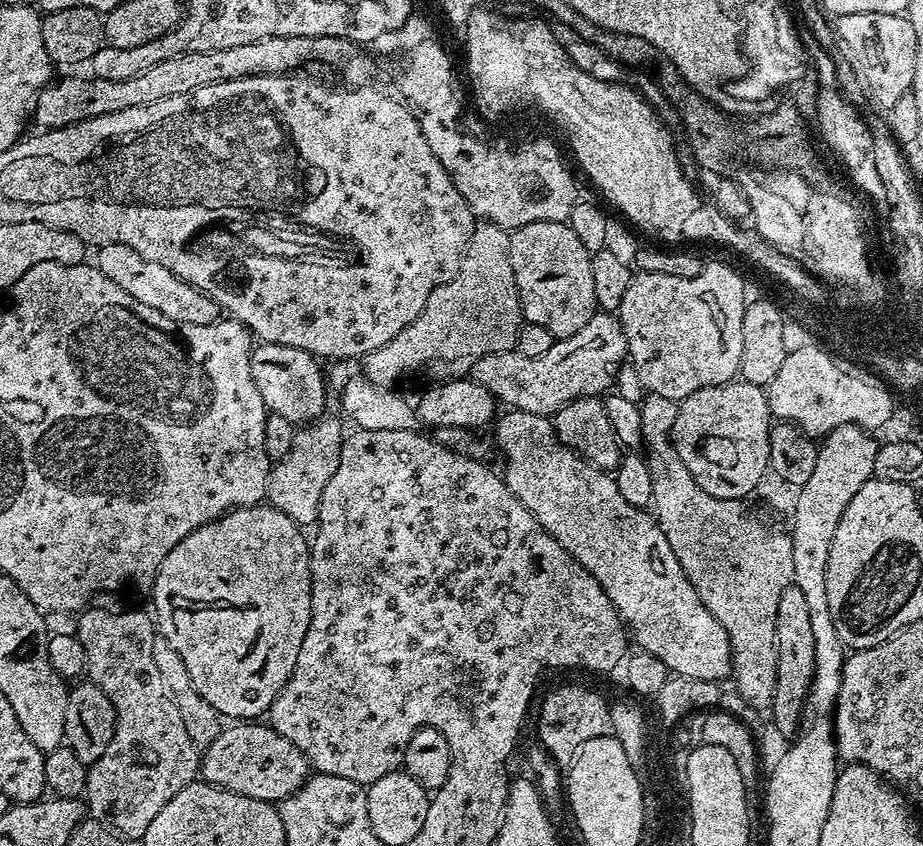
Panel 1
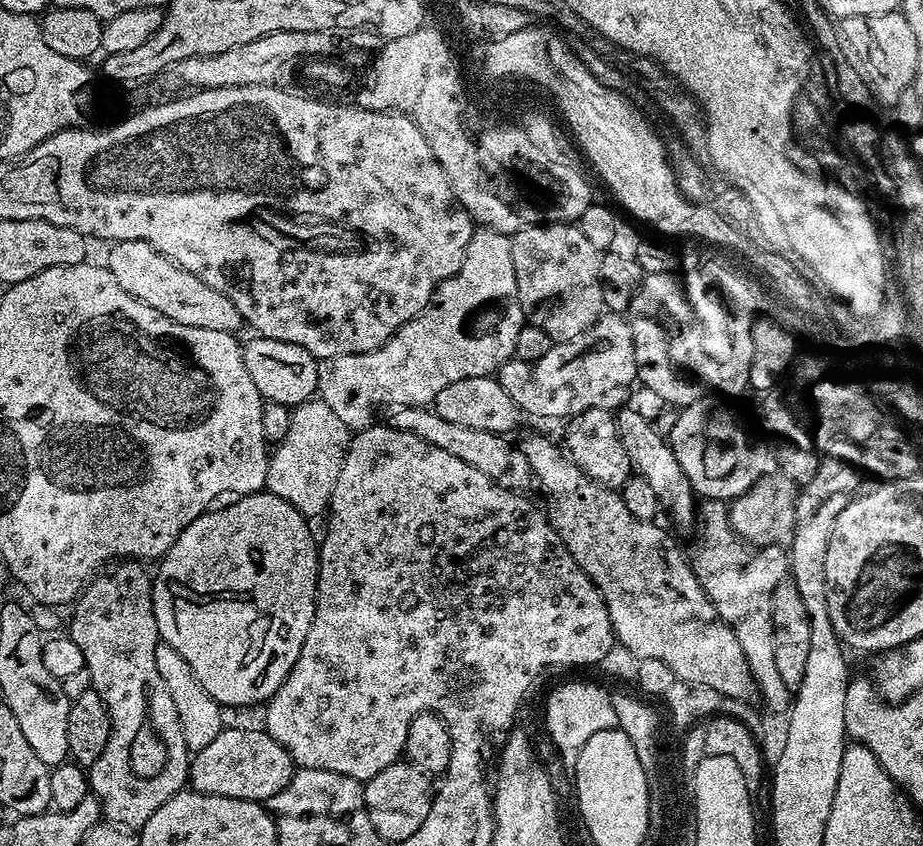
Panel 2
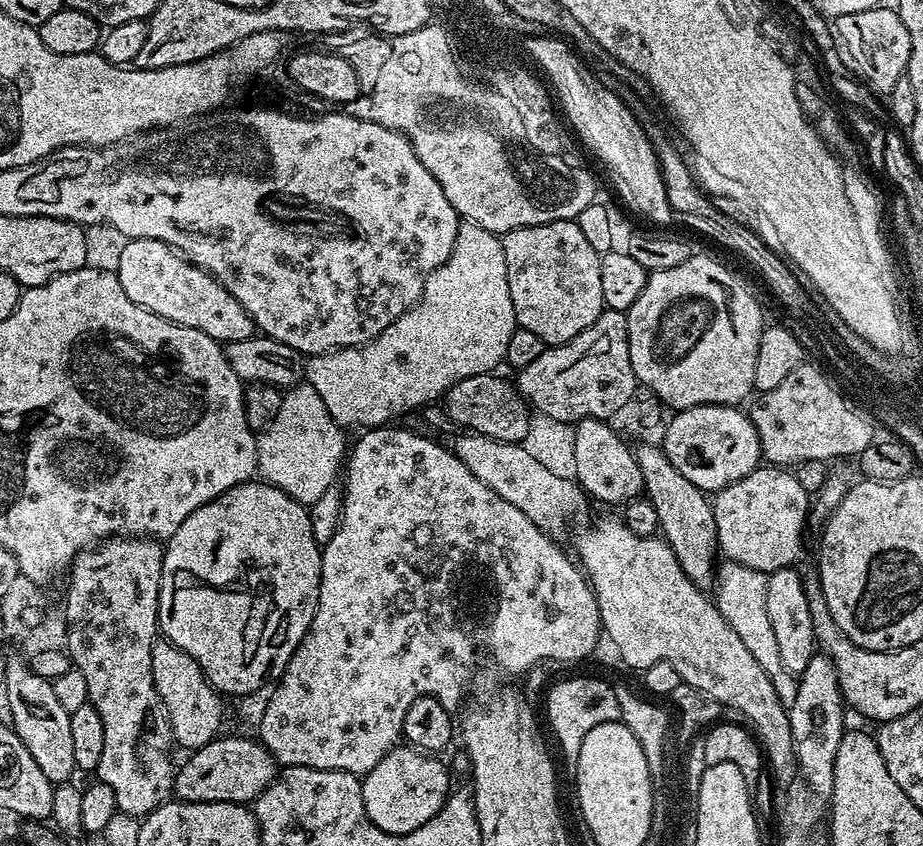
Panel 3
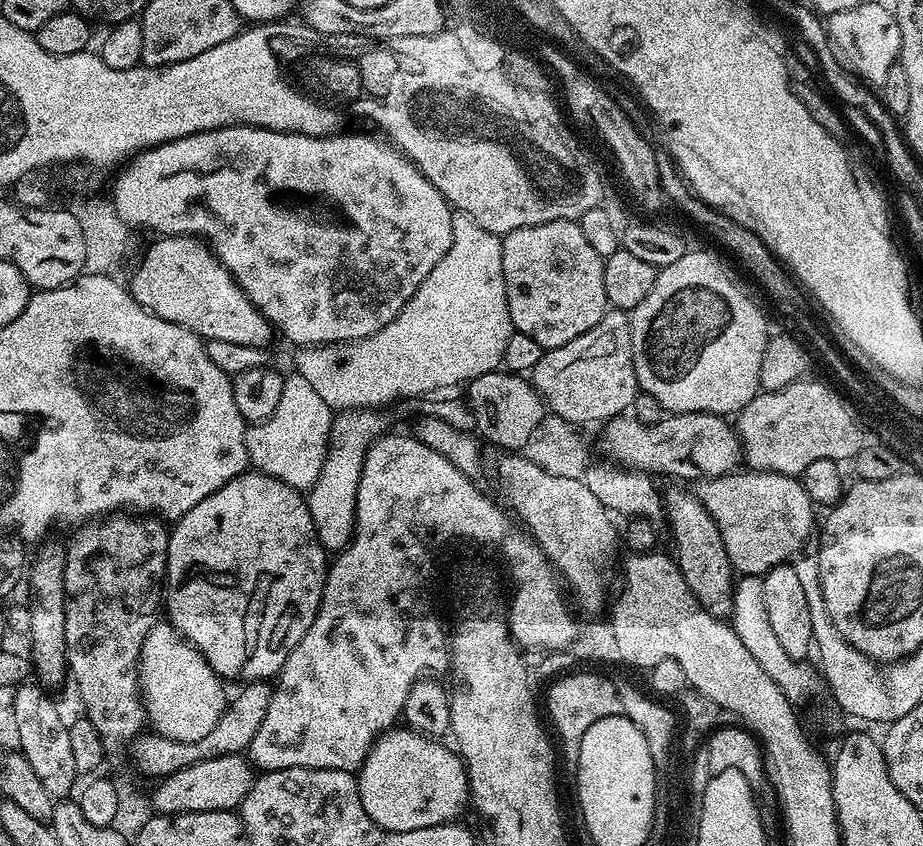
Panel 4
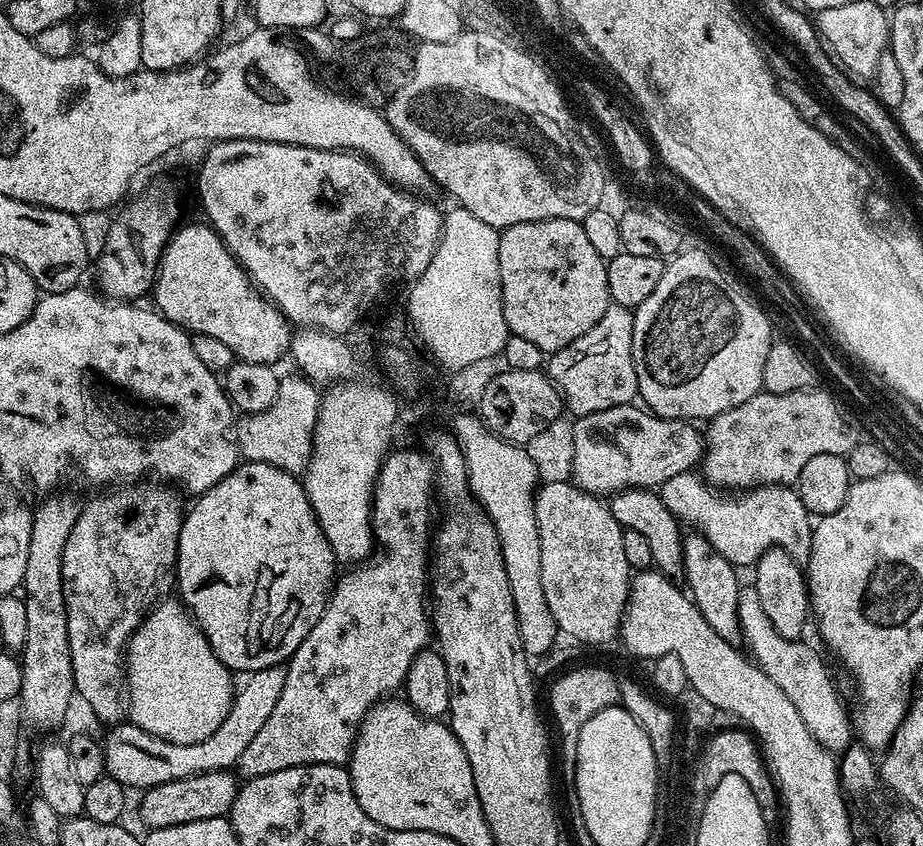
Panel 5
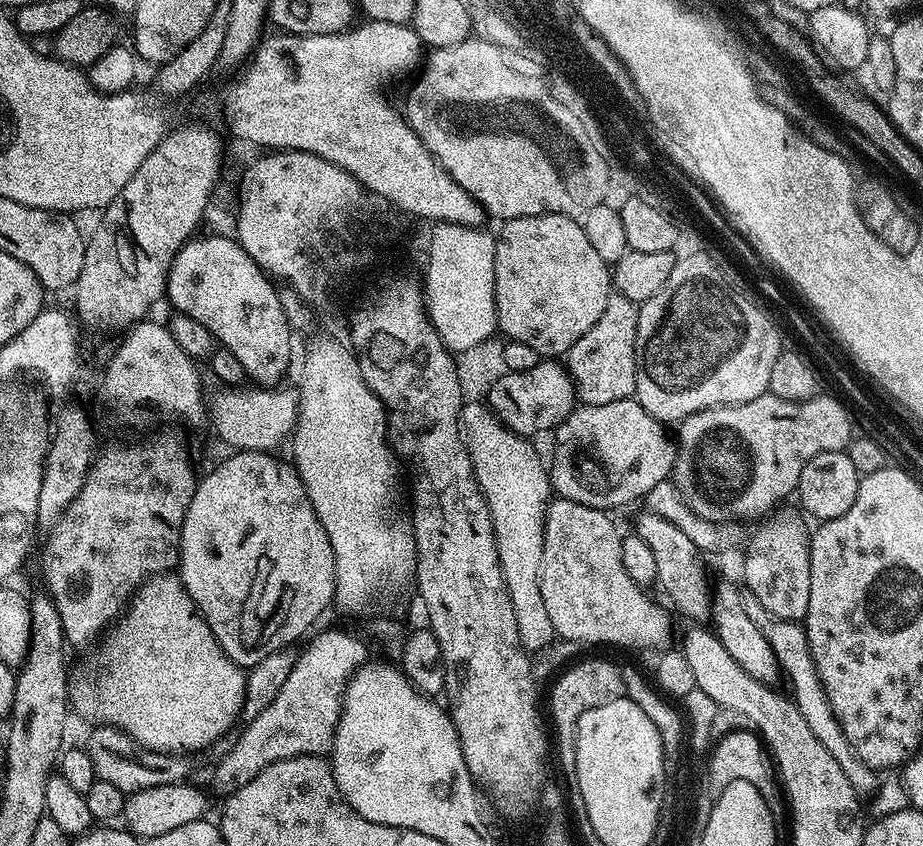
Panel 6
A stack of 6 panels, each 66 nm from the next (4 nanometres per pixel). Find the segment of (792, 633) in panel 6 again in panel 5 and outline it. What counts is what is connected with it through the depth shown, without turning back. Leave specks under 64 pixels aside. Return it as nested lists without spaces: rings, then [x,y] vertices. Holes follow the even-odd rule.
[[[741,587],[738,612],[742,640],[745,645],[748,643],[747,651],[751,659],[760,665],[766,675],[774,678],[774,682],[778,682],[779,688],[786,693],[786,698],[794,702],[794,710],[802,714],[806,730],[810,730],[810,734],[818,738],[823,748],[833,754],[844,753],[848,745],[853,743],[854,729],[849,709],[844,709],[840,692],[828,673],[827,662],[810,645],[803,644],[803,639],[791,640],[774,628],[774,622],[766,618],[766,610],[762,610],[762,602],[758,600],[755,587]]]

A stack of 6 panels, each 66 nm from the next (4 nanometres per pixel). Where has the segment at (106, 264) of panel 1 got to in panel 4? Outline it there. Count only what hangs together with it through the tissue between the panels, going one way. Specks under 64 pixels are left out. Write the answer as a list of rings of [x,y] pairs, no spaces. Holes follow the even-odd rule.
[[[161,235],[144,252],[140,265],[132,272],[130,291],[137,302],[158,318],[166,322],[180,324],[189,328],[196,336],[205,341],[221,340],[222,342],[238,342],[238,346],[265,347],[268,339],[274,336],[274,329],[268,319],[250,302],[250,298],[240,289],[223,262],[203,239],[194,236]]]

